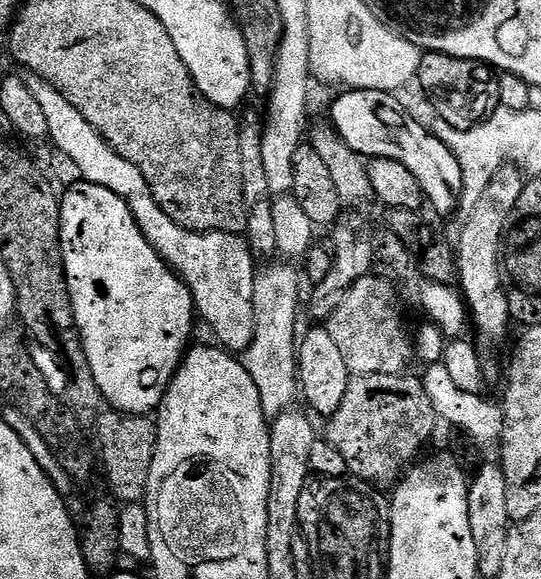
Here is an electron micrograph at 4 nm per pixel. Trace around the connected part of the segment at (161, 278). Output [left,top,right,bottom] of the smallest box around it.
[60,181,198,416]

